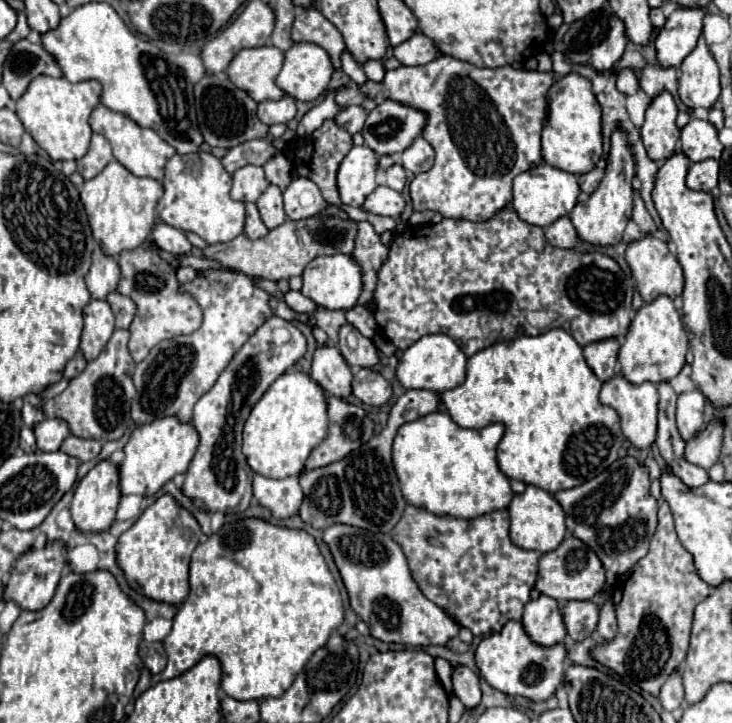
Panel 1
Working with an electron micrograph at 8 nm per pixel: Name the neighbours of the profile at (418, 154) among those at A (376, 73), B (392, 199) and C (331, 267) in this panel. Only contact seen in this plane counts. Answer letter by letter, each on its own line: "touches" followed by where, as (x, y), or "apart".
A: apart
B: apart
C: apart

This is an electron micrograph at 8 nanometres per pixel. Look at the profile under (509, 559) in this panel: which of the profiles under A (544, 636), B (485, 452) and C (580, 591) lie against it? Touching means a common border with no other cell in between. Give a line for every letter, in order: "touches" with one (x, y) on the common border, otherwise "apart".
A: touches (523, 609)
B: touches (454, 516)
C: touches (537, 570)

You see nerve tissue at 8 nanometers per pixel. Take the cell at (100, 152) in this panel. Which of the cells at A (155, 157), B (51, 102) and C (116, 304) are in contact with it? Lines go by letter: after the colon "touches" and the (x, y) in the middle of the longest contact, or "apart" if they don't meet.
A: touches (108, 142)
B: touches (87, 148)
C: apart

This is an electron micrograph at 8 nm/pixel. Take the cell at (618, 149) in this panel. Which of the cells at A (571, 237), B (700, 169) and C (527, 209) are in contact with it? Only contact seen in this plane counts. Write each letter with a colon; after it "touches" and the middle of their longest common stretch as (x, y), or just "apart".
A: touches (574, 227)
B: apart
C: touches (573, 208)

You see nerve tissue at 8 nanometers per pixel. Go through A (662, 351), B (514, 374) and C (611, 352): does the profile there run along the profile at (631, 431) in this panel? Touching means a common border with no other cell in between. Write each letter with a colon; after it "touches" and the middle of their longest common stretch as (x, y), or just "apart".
A: touches (636, 384)
B: touches (613, 409)
C: touches (609, 378)

